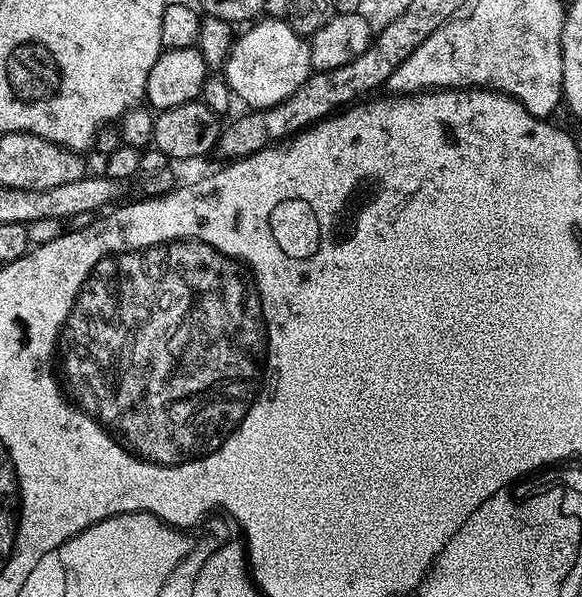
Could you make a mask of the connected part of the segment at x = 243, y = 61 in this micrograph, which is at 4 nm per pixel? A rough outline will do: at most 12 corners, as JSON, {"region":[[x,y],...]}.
{"region":[[264,17],[234,39],[223,75],[270,108],[312,75],[310,43]]}

